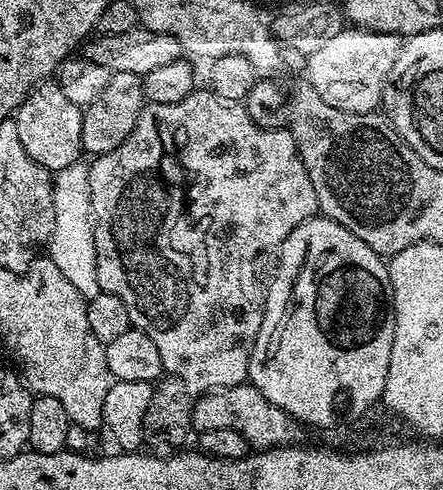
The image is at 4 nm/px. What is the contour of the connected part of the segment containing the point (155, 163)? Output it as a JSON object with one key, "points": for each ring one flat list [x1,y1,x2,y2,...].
{"points":[[194,90,183,102,174,104,146,103,139,114,139,122,135,122,135,130,131,130,128,138,118,148,107,154,96,157,89,164,91,178,91,206,95,221,95,250,97,251,97,273,99,286,103,292,110,292,123,302,129,311,129,323,132,327,141,328,151,342,159,349,159,358,163,358,165,372,179,378,183,386,194,394,204,394,218,388,230,388,243,384,249,378,249,359,253,344,261,329,265,317,266,289,257,281,257,272,253,263,260,252,268,248,276,249,305,220,312,220,318,215,315,186,311,186,311,178,301,161,299,150,295,146,295,138,288,127,260,128,247,114,244,103,235,100,220,100,211,90]]}

